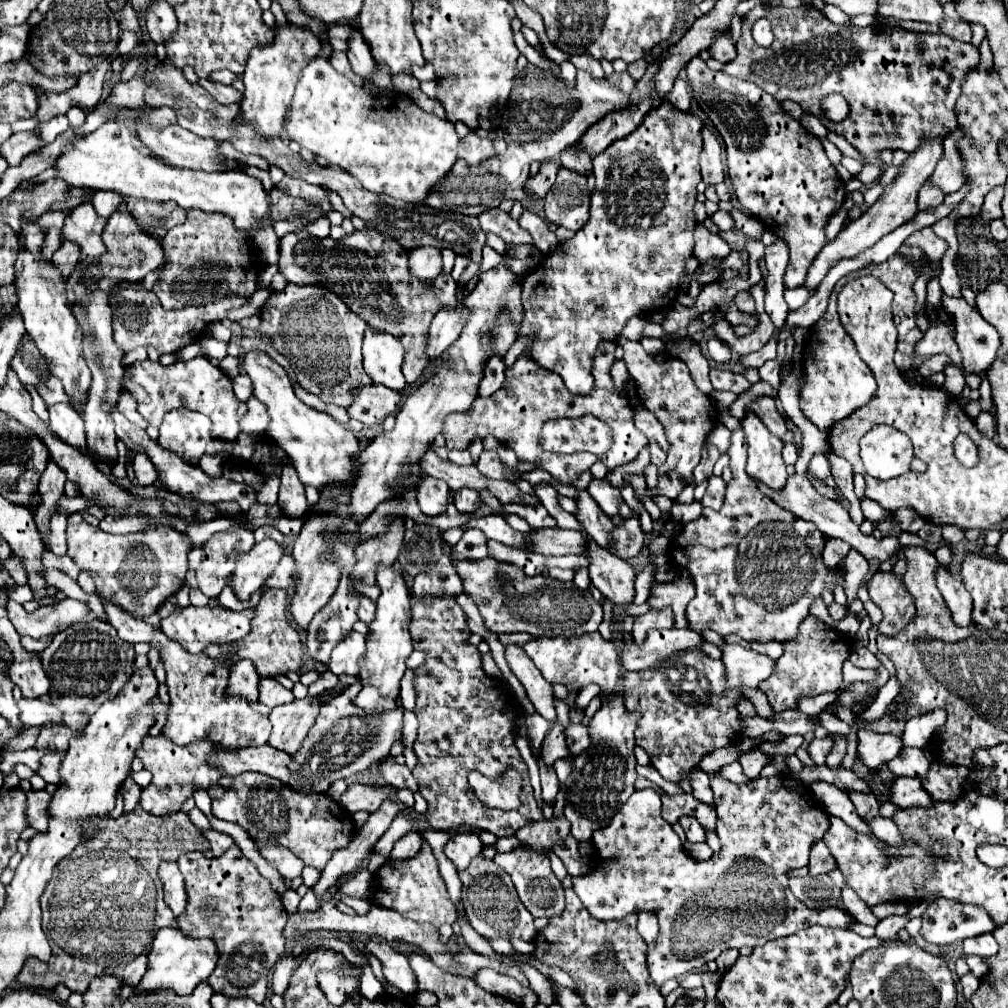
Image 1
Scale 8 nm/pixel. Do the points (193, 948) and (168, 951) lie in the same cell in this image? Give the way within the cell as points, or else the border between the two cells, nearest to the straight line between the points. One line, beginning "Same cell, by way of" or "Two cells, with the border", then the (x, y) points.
Same cell, by way of (180, 950)

